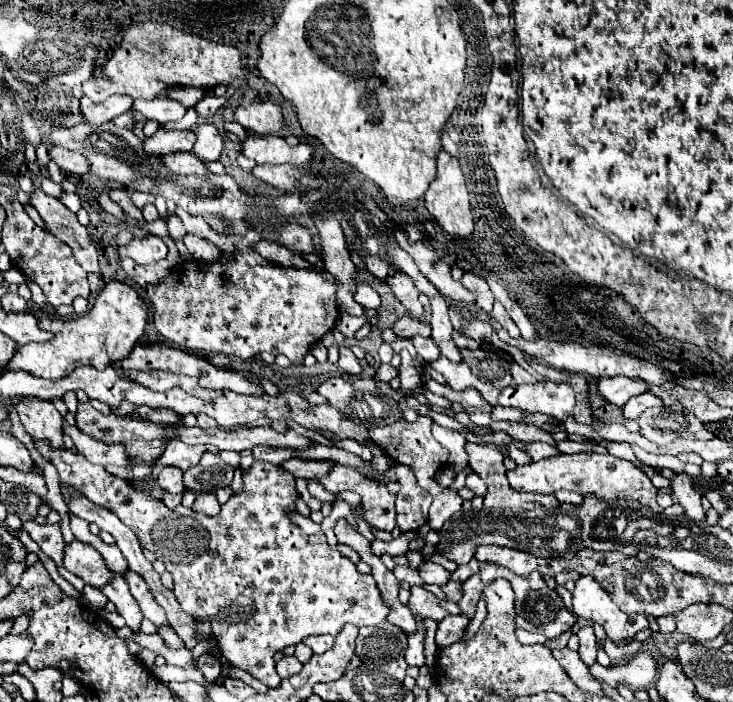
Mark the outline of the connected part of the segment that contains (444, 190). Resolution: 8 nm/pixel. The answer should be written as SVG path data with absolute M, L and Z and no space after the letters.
M440 151L438 153L438 159L436 159L436 165L438 165L438 175L436 179L430 183L428 191L426 191L426 209L430 211L430 215L440 223L440 227L452 235L452 237L470 237L472 231L474 231L474 219L472 219L472 209L470 209L470 199L468 199L468 189L466 189L466 183L464 183L464 175L460 171L460 165L458 165L458 159L448 155L446 151Z

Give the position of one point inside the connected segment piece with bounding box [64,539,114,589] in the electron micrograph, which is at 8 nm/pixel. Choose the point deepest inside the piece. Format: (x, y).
(82, 559)

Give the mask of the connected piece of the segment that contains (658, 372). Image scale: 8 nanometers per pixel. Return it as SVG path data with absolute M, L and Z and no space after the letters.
M444 297L444 299L446 299L446 303L448 303L450 307L454 307L454 309L460 313L460 317L462 317L464 321L468 321L468 323L472 323L472 321L476 321L476 319L488 321L500 340L514 345L514 347L518 347L520 351L524 351L526 355L530 355L530 357L534 357L534 359L538 359L538 361L548 363L548 365L554 367L554 369L568 371L568 373L584 373L584 375L592 375L592 377L616 377L616 375L624 375L624 377L632 377L632 379L642 379L642 381L646 381L646 383L672 381L672 375L670 375L668 371L664 371L664 369L660 369L660 367L656 367L656 365L652 365L652 363L648 363L648 361L644 363L642 359L634 359L634 357L628 357L628 355L620 355L620 353L616 353L616 351L612 351L612 349L608 349L608 347L606 347L606 349L604 349L604 347L584 349L584 347L580 347L580 345L576 345L576 343L558 343L558 341L548 341L548 339L540 339L540 341L536 341L536 343L528 343L528 341L524 341L522 337L520 337L520 339L511 338L508 332L498 322L494 321L488 313L484 313L480 307L476 307L476 305L462 305L462 303L458 303L458 301L450 299L450 297Z

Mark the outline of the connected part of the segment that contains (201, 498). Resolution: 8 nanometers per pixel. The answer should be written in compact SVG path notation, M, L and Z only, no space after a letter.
M214 493L198 495L196 503L192 505L192 509L198 511L198 513L204 513L204 515L218 515L220 513L220 503L218 503L218 499L216 499Z

